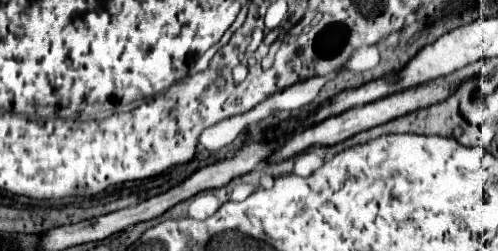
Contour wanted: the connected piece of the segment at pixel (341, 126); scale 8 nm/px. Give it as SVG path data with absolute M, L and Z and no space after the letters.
M436 80L436 82L426 82L426 84L420 84L420 86L414 86L414 88L408 88L408 90L402 90L402 92L396 92L396 94L390 94L390 96L384 96L376 102L370 102L370 104L364 104L364 106L354 106L342 114L336 114L334 118L326 118L326 122L320 122L320 124L314 124L312 128L306 128L306 130L300 130L298 134L292 134L284 144L282 148L270 158L270 162L276 162L276 160L286 160L306 148L310 148L312 144L322 144L322 146L332 146L332 144L338 144L362 130L368 130L372 126L380 126L388 120L394 120L398 116L404 116L404 114L410 114L414 110L420 110L420 108L426 108L426 106L432 106L432 104L438 104L442 100L446 100L448 96L452 96L458 88L460 80Z

